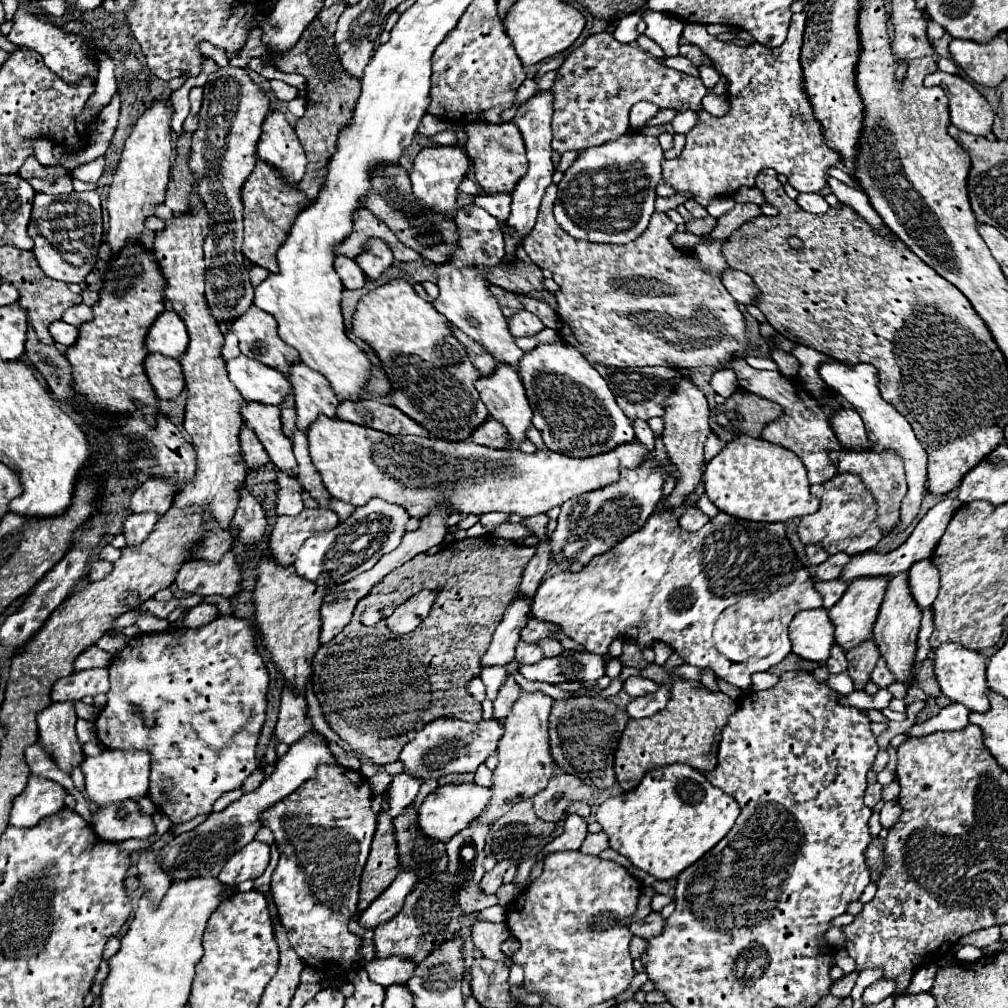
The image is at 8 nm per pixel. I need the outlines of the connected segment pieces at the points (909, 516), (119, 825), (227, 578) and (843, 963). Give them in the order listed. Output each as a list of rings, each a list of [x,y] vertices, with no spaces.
[[[839,361],[823,363],[819,367],[819,375],[825,379],[829,389],[839,393],[843,399],[847,399],[859,411],[859,415],[865,423],[865,429],[867,429],[869,443],[871,443],[873,449],[877,449],[877,451],[895,449],[903,457],[909,491],[907,491],[907,495],[901,503],[901,521],[899,521],[897,529],[907,527],[913,521],[913,517],[919,513],[919,505],[921,505],[921,499],[923,499],[923,493],[925,493],[925,479],[927,479],[927,453],[921,447],[921,443],[917,441],[909,421],[881,397],[879,375],[877,375],[877,371],[871,363],[857,363],[857,365],[851,365],[851,367],[847,367],[845,363],[839,363]]]
[[[137,801],[107,805],[93,815],[95,833],[103,841],[125,841],[125,839],[149,839],[155,835],[155,823],[145,815]]]
[[[229,551],[219,563],[203,563],[203,561],[185,563],[179,569],[175,583],[185,593],[195,593],[201,597],[221,595],[229,599],[239,591],[241,571],[235,561],[235,555],[231,555]]]
[[[845,949],[835,951],[835,953],[833,953],[833,959],[835,959],[835,965],[837,965],[837,967],[841,967],[845,973],[851,973],[851,971],[855,969],[855,961],[847,955],[847,951],[845,951]]]

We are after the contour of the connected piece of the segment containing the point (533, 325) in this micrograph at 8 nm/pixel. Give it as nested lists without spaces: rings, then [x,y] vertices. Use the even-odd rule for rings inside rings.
[[[521,309],[517,311],[511,319],[509,319],[509,331],[513,337],[527,337],[527,335],[535,335],[543,329],[543,323],[539,321],[539,317],[535,317],[533,313]]]

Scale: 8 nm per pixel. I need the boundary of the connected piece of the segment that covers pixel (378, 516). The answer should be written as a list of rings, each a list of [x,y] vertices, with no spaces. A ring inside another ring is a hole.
[[[379,497],[371,499],[369,503],[365,503],[363,507],[357,507],[355,513],[341,521],[335,529],[331,531],[323,531],[319,535],[313,535],[311,539],[307,539],[303,543],[303,547],[297,553],[295,559],[295,571],[297,575],[317,583],[319,587],[331,587],[329,583],[345,583],[353,577],[357,577],[359,573],[371,569],[383,553],[391,553],[391,549],[395,549],[401,543],[401,537],[405,535],[405,525],[409,521],[407,509],[387,503]],[[383,547],[383,553],[361,553],[363,549],[373,551]]]

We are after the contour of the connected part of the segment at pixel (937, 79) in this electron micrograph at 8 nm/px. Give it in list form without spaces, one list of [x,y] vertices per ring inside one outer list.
[[[937,71],[925,79],[927,85],[941,85],[949,97],[951,123],[973,135],[987,135],[993,125],[993,109],[987,99],[963,77]]]

